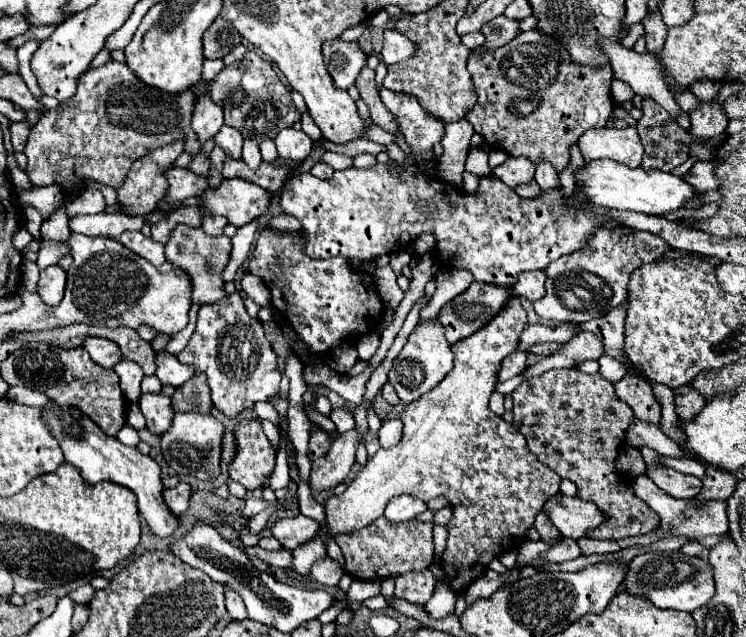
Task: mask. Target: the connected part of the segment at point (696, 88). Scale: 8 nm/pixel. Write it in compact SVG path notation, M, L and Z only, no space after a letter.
M704 80L694 83L690 90L699 100L710 101L717 96L721 87L722 83L720 81Z

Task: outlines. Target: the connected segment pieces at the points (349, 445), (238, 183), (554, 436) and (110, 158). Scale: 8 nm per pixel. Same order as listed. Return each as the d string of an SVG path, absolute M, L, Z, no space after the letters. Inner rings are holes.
M356 429L342 433L336 441L332 441L332 447L324 457L320 457L318 461L312 461L312 471L308 481L312 495L318 495L322 491L328 491L344 483L356 459L358 439L360 435Z
M240 177L222 179L216 189L206 189L198 197L198 207L204 217L222 215L236 227L266 213L268 205L270 191Z
M574 367L552 369L516 387L512 399L512 423L526 437L528 449L556 475L570 479L578 487L578 497L596 503L606 517L596 529L588 529L590 539L620 541L658 527L658 513L640 501L634 495L632 481L616 471L616 457L634 413L616 397L610 381L600 373L588 375Z
M108 61L106 65L102 65L98 69L90 69L90 71L82 73L76 95L70 101L60 103L56 109L47 110L31 128L23 151L28 159L26 174L30 183L36 187L44 187L44 185L52 185L52 183L60 185L64 189L66 197L70 197L70 199L82 191L84 177L96 179L100 183L112 185L118 189L124 183L132 163L136 159L144 157L144 153L148 153L148 149L164 147L176 139L184 139L186 151L194 155L188 169L192 169L194 173L200 173L200 175L208 175L210 159L198 153L200 141L196 141L196 133L192 133L192 127L190 127L192 109L194 109L194 93L192 91L180 93L180 97L164 97L164 93L156 93L156 89L144 89L144 85L140 85L140 81L136 81L136 77L132 77L132 71L128 69L128 65L118 63L118 61Z

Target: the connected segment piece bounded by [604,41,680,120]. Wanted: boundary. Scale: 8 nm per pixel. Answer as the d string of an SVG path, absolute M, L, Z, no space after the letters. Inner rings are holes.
M608 41L604 45L610 57L610 65L614 69L614 77L620 81L626 81L632 91L640 97L654 97L656 103L660 103L672 119L678 117L680 107L674 101L674 97L668 93L668 85L664 83L664 73L656 61L656 57L650 51L636 53L634 49L626 49L618 45L616 41Z

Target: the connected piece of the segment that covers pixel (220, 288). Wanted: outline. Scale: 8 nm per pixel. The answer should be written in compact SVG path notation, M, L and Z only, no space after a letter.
M186 225L176 227L176 233L172 233L168 247L166 247L166 259L182 269L190 281L192 281L192 303L206 305L206 303L218 303L228 293L224 291L224 279L222 273L230 261L230 251L232 251L232 241L226 235L220 237L208 237L202 229L192 229Z

